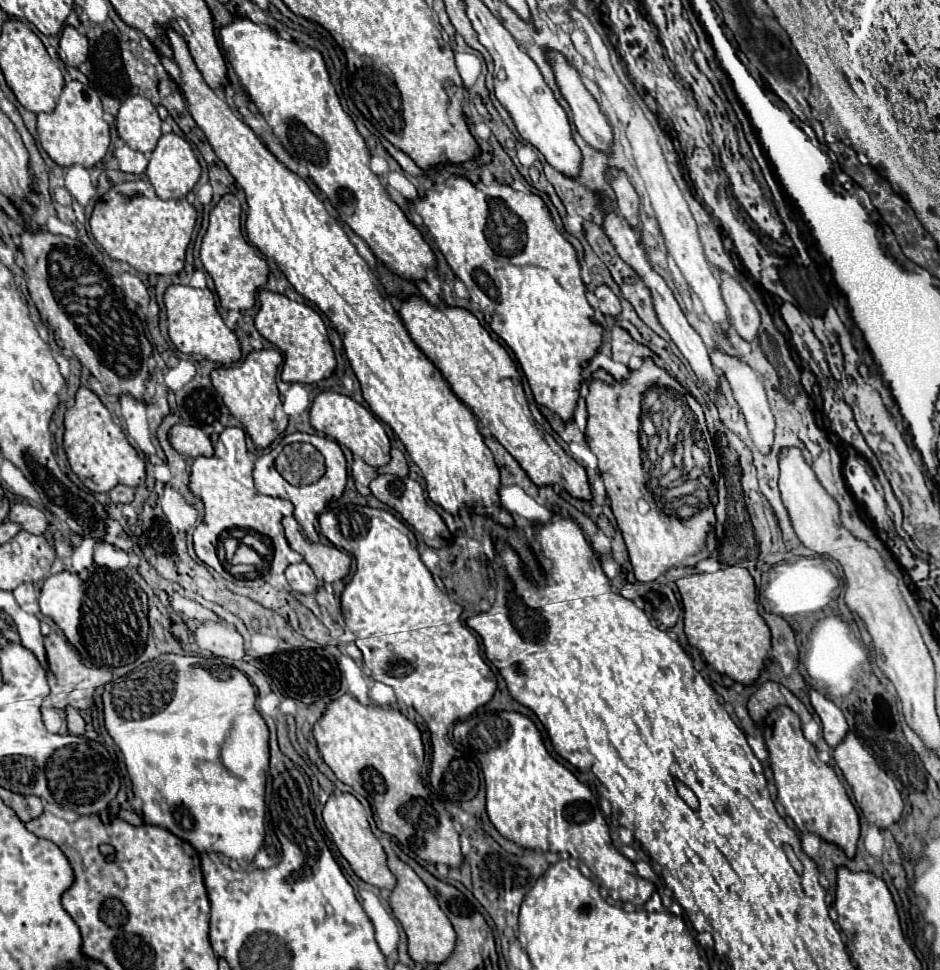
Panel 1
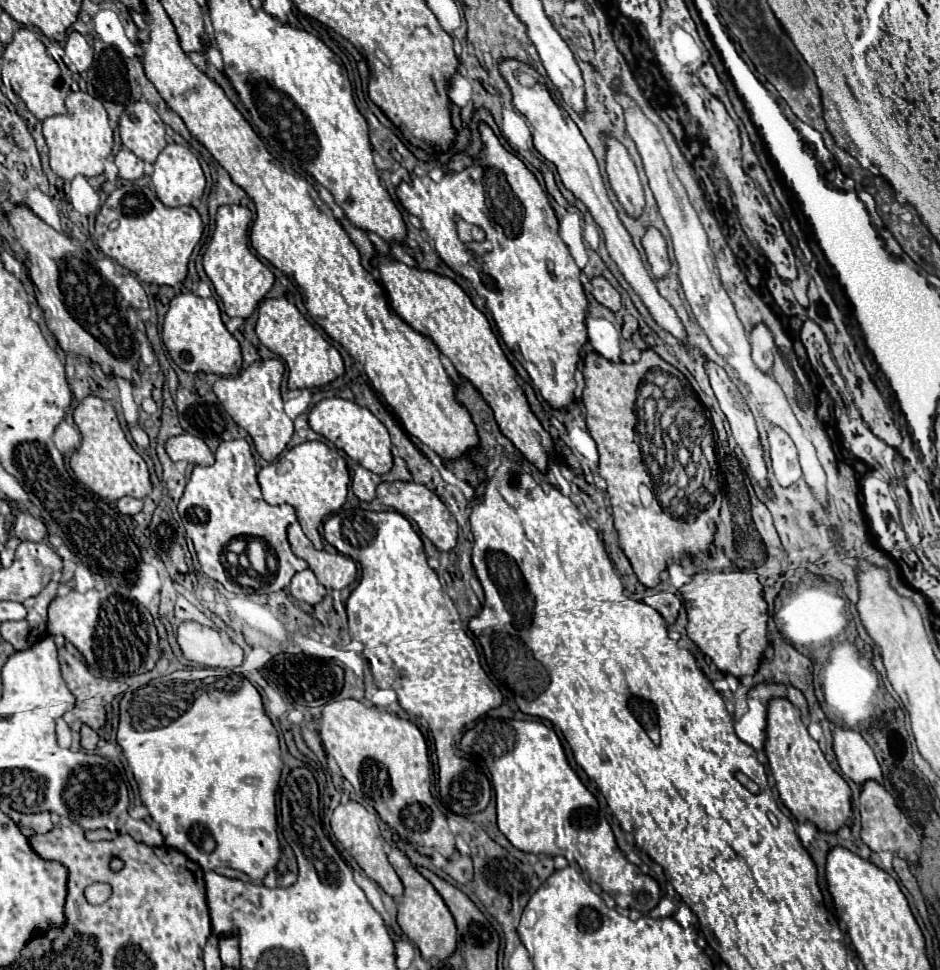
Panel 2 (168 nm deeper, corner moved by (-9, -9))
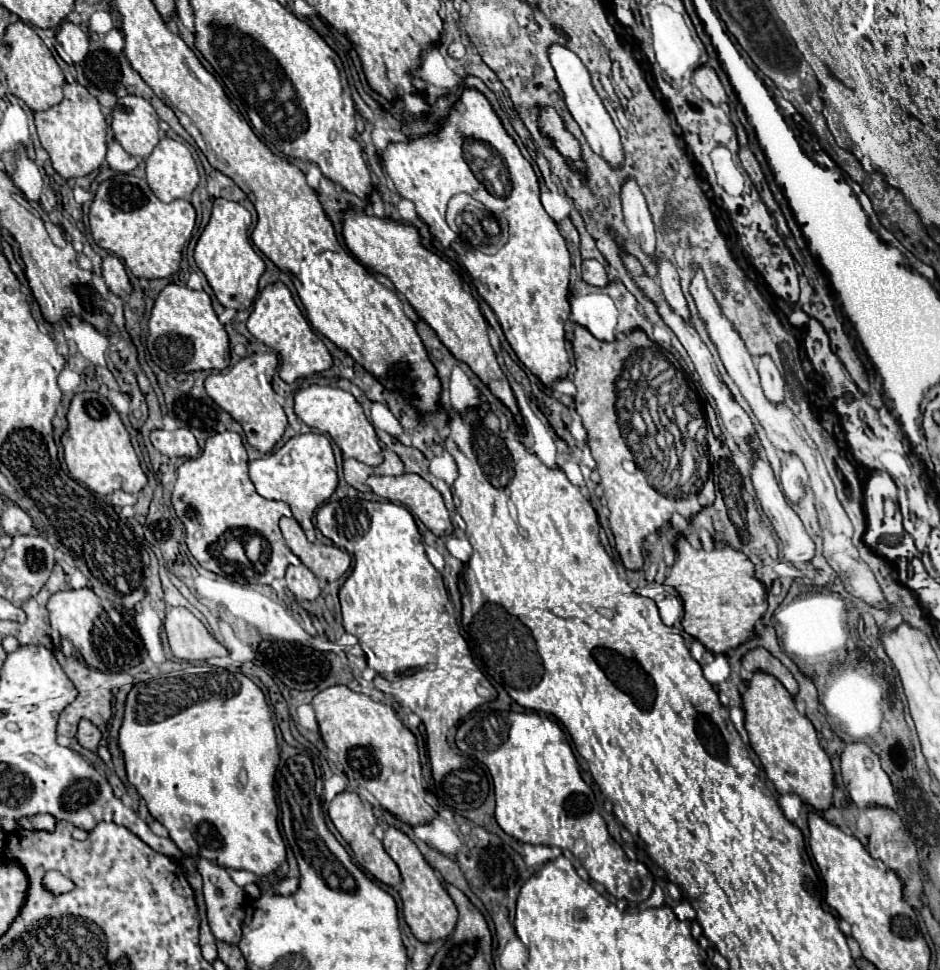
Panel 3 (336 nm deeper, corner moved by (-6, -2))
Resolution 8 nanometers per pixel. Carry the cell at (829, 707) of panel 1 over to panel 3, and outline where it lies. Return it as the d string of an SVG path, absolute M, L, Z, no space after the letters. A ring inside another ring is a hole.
M847 743L841 753L843 783L851 801L863 811L869 805L897 807L895 789L881 769L879 757L865 743Z

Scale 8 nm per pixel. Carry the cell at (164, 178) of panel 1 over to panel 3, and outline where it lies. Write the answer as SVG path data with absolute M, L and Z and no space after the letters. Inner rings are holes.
M161 139L147 159L147 183L165 203L189 199L199 183L199 171L191 151L175 139Z

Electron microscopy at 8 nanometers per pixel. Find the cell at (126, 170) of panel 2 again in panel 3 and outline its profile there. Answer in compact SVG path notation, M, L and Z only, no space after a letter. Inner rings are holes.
M117 141L107 145L107 163L111 169L115 169L119 173L129 173L137 167L137 159L133 155L129 155Z

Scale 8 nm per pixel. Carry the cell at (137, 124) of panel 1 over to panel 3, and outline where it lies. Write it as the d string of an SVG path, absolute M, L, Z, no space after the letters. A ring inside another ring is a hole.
M137 95L121 97L113 109L113 133L123 149L139 159L147 159L159 143L159 117L147 99Z

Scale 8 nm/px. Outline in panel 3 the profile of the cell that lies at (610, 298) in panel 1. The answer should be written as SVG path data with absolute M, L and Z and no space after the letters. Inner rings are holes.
M587 259L587 261L583 261L581 271L583 271L583 281L585 281L585 283L589 283L589 285L605 287L605 285L609 283L607 273L605 273L605 269L603 269L603 265L601 265L599 261L595 261L595 259Z

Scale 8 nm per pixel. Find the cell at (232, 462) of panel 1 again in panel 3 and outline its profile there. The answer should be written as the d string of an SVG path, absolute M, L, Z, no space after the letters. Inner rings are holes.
M223 431L223 433L209 437L205 443L205 449L197 457L187 459L177 469L177 483L173 489L171 503L173 503L177 517L185 525L185 531L187 531L185 541L187 541L191 555L207 571L229 577L221 569L219 561L209 553L209 547L227 529L236 527L261 533L271 545L271 557L269 557L269 563L265 565L265 573L259 575L259 583L271 583L273 579L283 579L285 569L291 563L297 563L295 557L291 555L289 547L285 545L285 539L283 539L281 529L279 529L279 519L283 515L291 515L291 509L289 509L289 505L285 505L281 501L269 501L255 491L255 487L249 479L247 451L243 447L239 433Z

